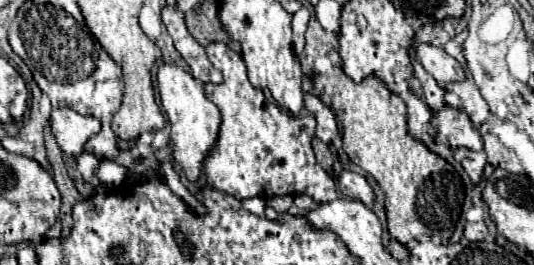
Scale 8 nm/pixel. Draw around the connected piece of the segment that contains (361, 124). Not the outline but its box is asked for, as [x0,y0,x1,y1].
[301,17,471,245]

